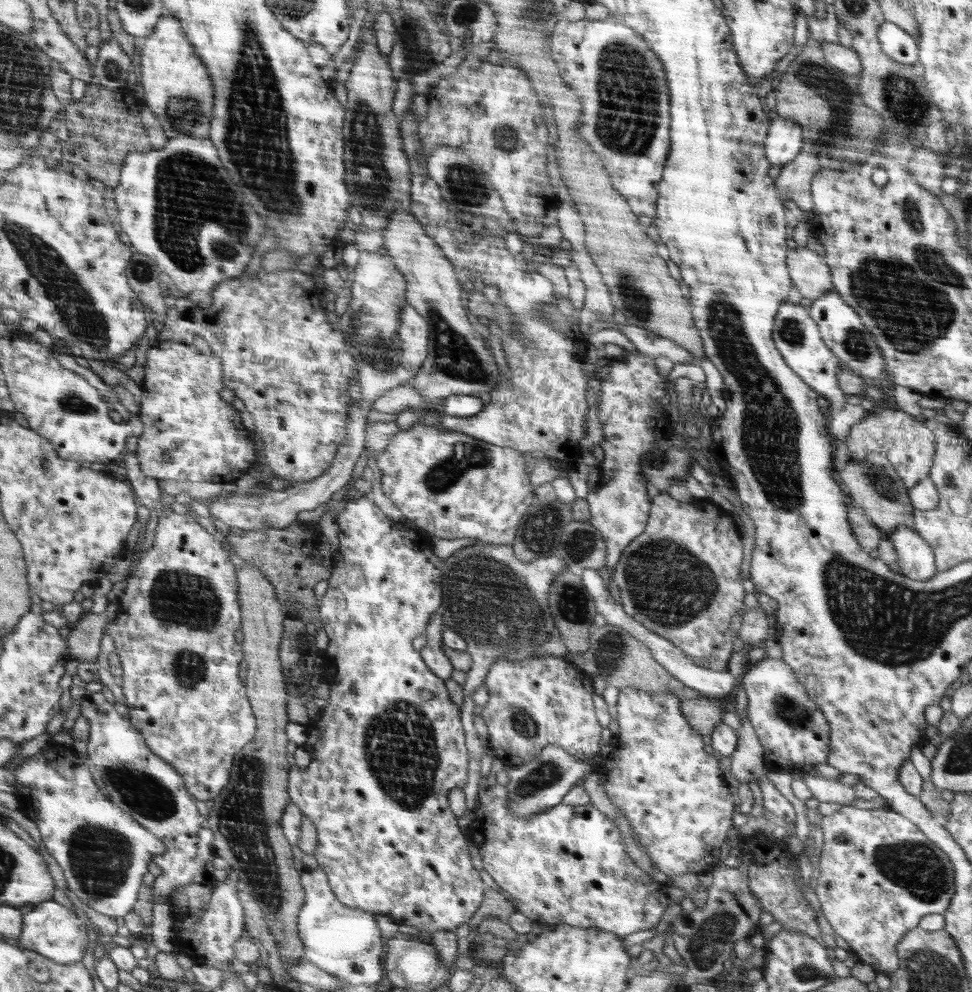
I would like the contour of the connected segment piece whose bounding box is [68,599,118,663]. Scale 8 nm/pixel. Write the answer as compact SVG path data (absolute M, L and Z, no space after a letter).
M110 599L108 608L104 612L86 614L71 624L68 640L72 659L80 663L97 661L97 656L101 651L104 627L112 621L117 605L117 601Z

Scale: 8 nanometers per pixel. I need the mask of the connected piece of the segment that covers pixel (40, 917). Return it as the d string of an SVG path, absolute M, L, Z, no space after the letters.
M46 902L46 904L36 904L36 908L27 908L25 916L25 926L21 936L14 941L14 944L22 945L24 948L32 949L56 964L74 964L82 961L86 942L88 942L88 930L82 924L82 920L70 912L68 908L56 904L56 902Z

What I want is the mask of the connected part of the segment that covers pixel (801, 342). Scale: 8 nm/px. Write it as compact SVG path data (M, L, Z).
M788 300L782 304L773 324L772 341L778 352L784 357L786 364L806 384L811 385L830 402L831 412L833 412L831 414L833 421L830 421L831 435L834 436L834 440L845 441L848 438L850 427L856 421L864 418L864 412L846 402L847 396L838 386L838 378L836 378L838 371L846 367L822 342L818 325L810 318L809 310L804 309L800 303L794 304Z

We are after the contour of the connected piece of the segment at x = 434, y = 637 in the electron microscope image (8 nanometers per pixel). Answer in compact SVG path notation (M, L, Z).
M439 612L434 614L433 619L430 620L429 628L424 632L427 638L426 645L422 648L422 656L425 657L425 663L429 665L438 677L444 681L448 681L451 678L453 665L452 661L445 655L444 645L442 642L443 618Z

